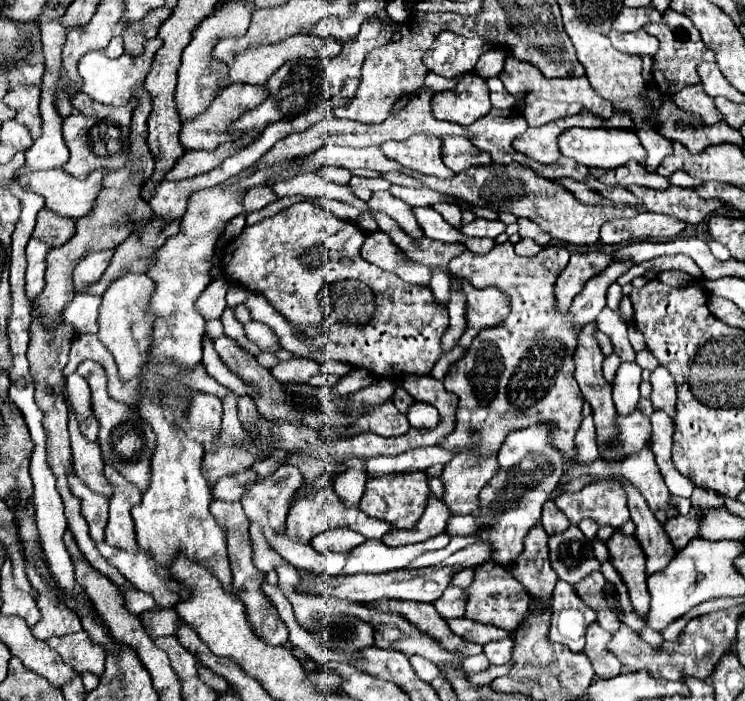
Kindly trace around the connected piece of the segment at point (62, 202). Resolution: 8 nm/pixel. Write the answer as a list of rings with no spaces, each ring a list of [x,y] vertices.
[[[50,169],[50,171],[36,171],[36,173],[26,173],[26,175],[20,175],[16,177],[18,183],[26,189],[26,191],[34,191],[38,195],[42,195],[46,199],[46,207],[62,217],[72,217],[72,219],[78,219],[78,217],[84,217],[86,213],[90,213],[92,205],[94,205],[94,199],[96,195],[100,193],[102,189],[102,179],[104,179],[104,173],[108,175],[110,169],[98,169],[94,171],[90,177],[86,179],[76,179],[72,175],[68,175],[66,171],[62,169]]]

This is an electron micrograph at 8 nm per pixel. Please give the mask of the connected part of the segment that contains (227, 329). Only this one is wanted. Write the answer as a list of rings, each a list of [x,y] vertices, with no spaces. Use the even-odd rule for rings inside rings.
[[[226,307],[226,309],[224,309],[222,323],[224,323],[224,333],[226,333],[228,337],[236,339],[236,341],[238,341],[238,345],[240,345],[244,351],[248,351],[248,353],[250,353],[250,355],[254,355],[254,357],[258,357],[258,355],[262,353],[258,345],[254,345],[252,341],[248,341],[246,333],[244,333],[244,325],[234,317],[234,309],[230,309],[230,307]]]

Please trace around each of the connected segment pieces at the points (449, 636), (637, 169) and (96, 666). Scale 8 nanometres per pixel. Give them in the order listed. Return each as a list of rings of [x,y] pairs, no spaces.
[[[376,601],[374,605],[382,607],[382,611],[402,611],[404,617],[410,619],[416,627],[438,639],[448,651],[458,651],[464,653],[464,656],[479,654],[483,652],[483,646],[470,643],[458,635],[454,635],[442,615],[432,607],[432,603],[414,603],[414,601]]]
[[[634,161],[624,167],[616,167],[612,171],[604,171],[598,167],[592,167],[590,171],[592,171],[592,175],[596,175],[596,179],[600,179],[602,183],[606,183],[610,187],[642,185],[642,187],[652,187],[652,189],[668,189],[668,185],[670,185],[666,177],[646,171],[642,163],[634,163]]]
[[[80,631],[74,635],[64,635],[64,637],[52,637],[46,643],[76,673],[86,673],[86,671],[90,671],[94,675],[104,673],[106,651],[104,651],[104,647],[96,647],[96,643],[92,643],[92,639],[88,639],[86,631]]]

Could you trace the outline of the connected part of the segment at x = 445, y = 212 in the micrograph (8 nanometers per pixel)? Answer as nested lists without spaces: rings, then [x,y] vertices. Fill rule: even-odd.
[[[436,203],[434,209],[454,227],[462,227],[462,211],[458,209],[458,205],[450,205],[450,203]]]

